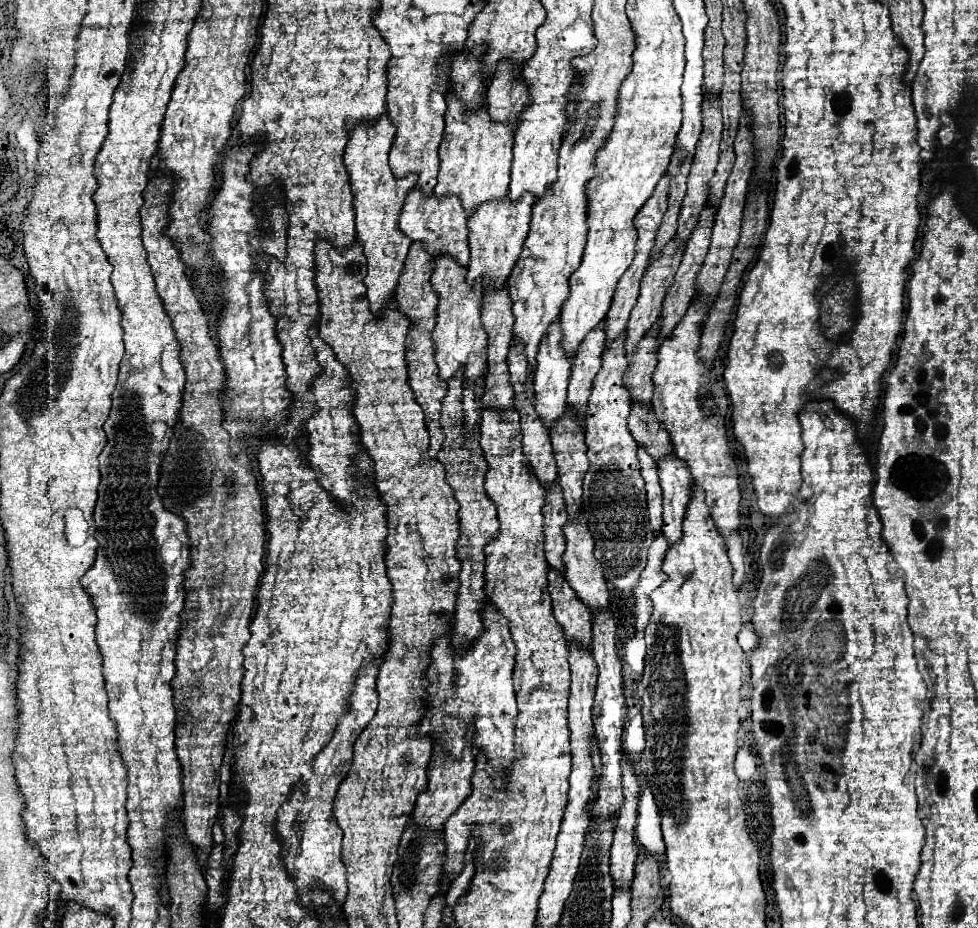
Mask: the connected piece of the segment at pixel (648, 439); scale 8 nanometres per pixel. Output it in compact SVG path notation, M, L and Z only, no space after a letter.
M632 400L628 426L630 426L634 440L642 444L654 460L674 450L670 444L670 434L666 432L666 428L662 428L662 420L654 416L652 408L642 408L642 404L634 404Z

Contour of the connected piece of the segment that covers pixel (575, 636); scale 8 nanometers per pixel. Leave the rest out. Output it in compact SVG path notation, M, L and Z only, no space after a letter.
M548 566L548 590L552 596L552 608L554 608L554 618L566 632L566 640L580 642L582 646L590 648L592 640L592 616L590 610L578 600L576 592L570 590L568 580L564 574L554 572Z

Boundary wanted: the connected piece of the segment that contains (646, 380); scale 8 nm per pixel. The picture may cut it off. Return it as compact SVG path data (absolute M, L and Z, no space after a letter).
M658 320L654 322L654 326L650 328L650 332L646 332L646 336L642 336L642 340L638 342L638 348L634 350L634 356L630 358L630 366L624 374L626 386L630 390L630 394L640 400L644 406L650 406L652 400L652 372L658 364L658 340L654 340L654 336L658 336Z

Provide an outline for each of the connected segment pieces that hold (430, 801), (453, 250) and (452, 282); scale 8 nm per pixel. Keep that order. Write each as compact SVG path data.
M436 744L432 752L432 762L428 766L428 790L418 796L416 808L412 810L414 824L418 824L418 828L434 828L434 832L438 832L438 828L444 830L444 824L450 818L450 814L458 810L460 804L472 792L472 784L470 784L472 772L474 772L474 752L470 748L466 748L462 752L462 758L456 760L450 758L450 754Z
M416 186L410 190L410 196L406 198L402 214L400 214L400 230L406 236L410 236L410 240L422 240L426 244L426 250L432 256L446 252L464 266L470 260L466 222L468 222L468 216L462 208L462 202L458 200L458 196L442 196L442 200L438 200L438 196L424 198Z
M438 256L434 262L434 276L432 284L438 292L438 308L436 308L436 328L432 332L434 344L436 344L436 364L440 368L440 378L448 382L462 366L464 366L464 426L466 430L474 430L476 422L480 420L480 410L476 404L474 396L474 380L482 378L486 374L486 332L482 332L482 322L480 322L480 310L482 310L482 288L470 288L466 284L466 270L468 268L458 268L454 260L448 256Z

